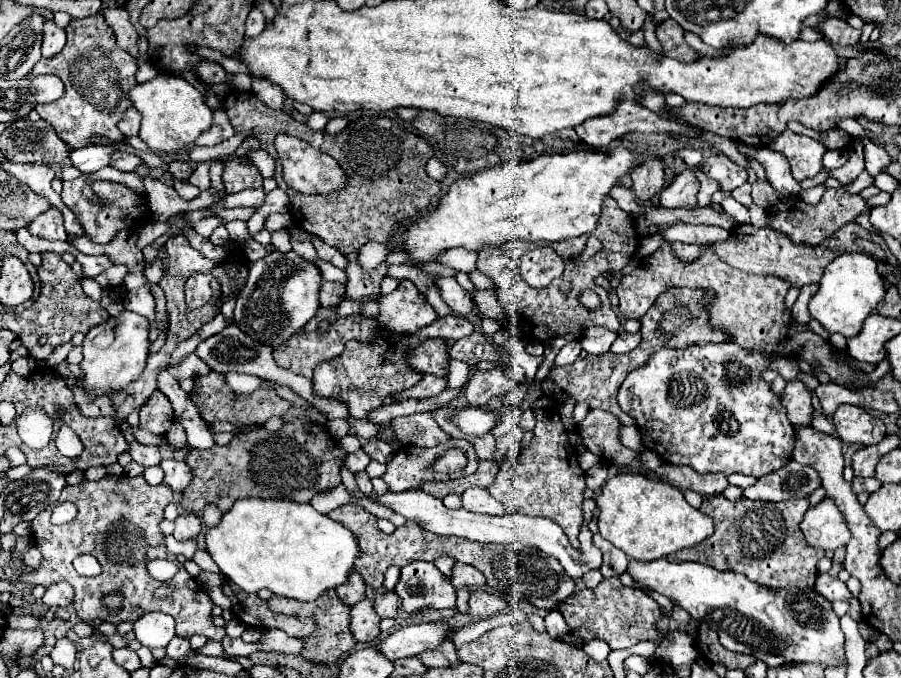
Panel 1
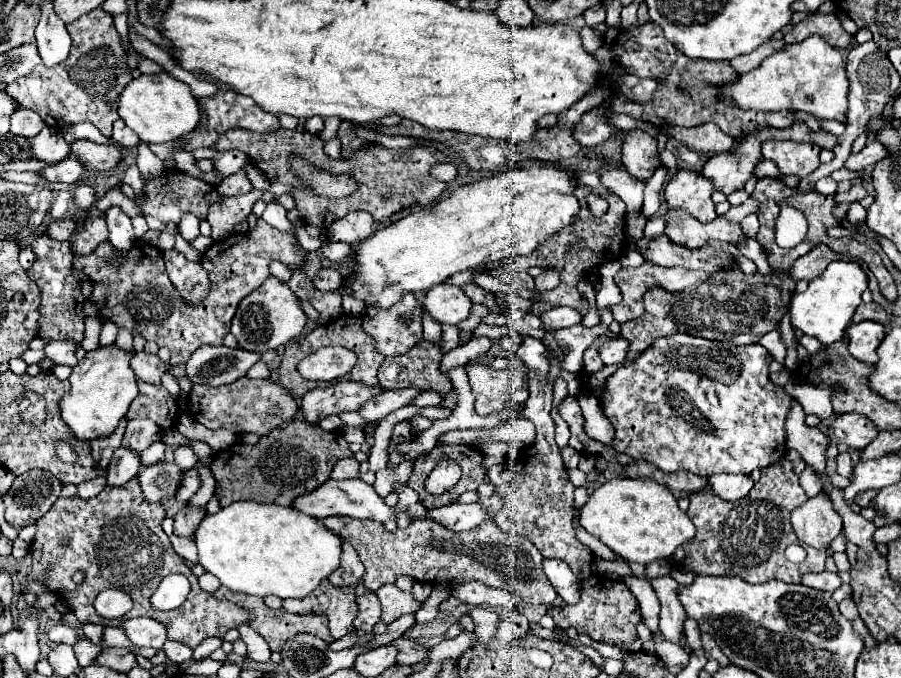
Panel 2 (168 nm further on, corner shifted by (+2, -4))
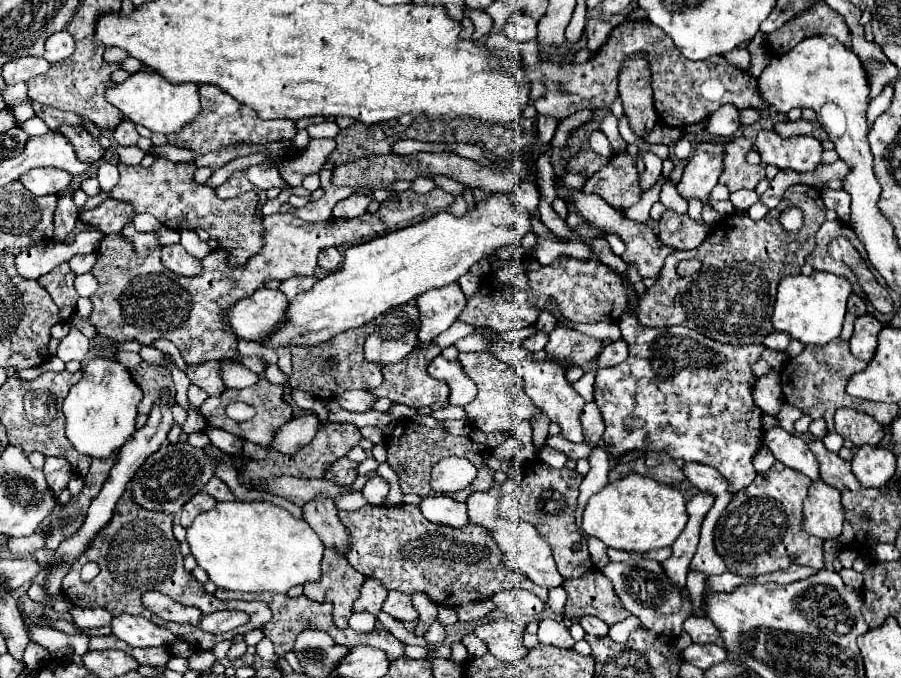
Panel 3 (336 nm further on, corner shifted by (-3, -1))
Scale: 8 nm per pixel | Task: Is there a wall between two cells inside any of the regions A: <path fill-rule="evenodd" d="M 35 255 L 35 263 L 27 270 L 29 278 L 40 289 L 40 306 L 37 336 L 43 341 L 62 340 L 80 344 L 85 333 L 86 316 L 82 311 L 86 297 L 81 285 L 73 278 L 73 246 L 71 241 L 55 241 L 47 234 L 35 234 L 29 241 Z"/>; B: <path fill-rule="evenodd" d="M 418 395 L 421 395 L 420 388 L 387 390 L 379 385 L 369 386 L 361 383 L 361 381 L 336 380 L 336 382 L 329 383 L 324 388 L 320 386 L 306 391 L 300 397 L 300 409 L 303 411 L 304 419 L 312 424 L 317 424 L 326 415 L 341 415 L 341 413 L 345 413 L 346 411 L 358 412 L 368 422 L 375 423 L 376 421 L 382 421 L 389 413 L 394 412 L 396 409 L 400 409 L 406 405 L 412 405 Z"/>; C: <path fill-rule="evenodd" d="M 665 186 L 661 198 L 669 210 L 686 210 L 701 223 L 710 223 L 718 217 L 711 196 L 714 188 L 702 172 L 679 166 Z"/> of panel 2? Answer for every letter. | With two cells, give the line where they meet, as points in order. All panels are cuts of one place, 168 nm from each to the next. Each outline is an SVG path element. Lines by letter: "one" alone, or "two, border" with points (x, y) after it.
A: one
B: two, border (388, 390), (384, 390), (377, 396), (372, 396), (357, 411)
C: one

